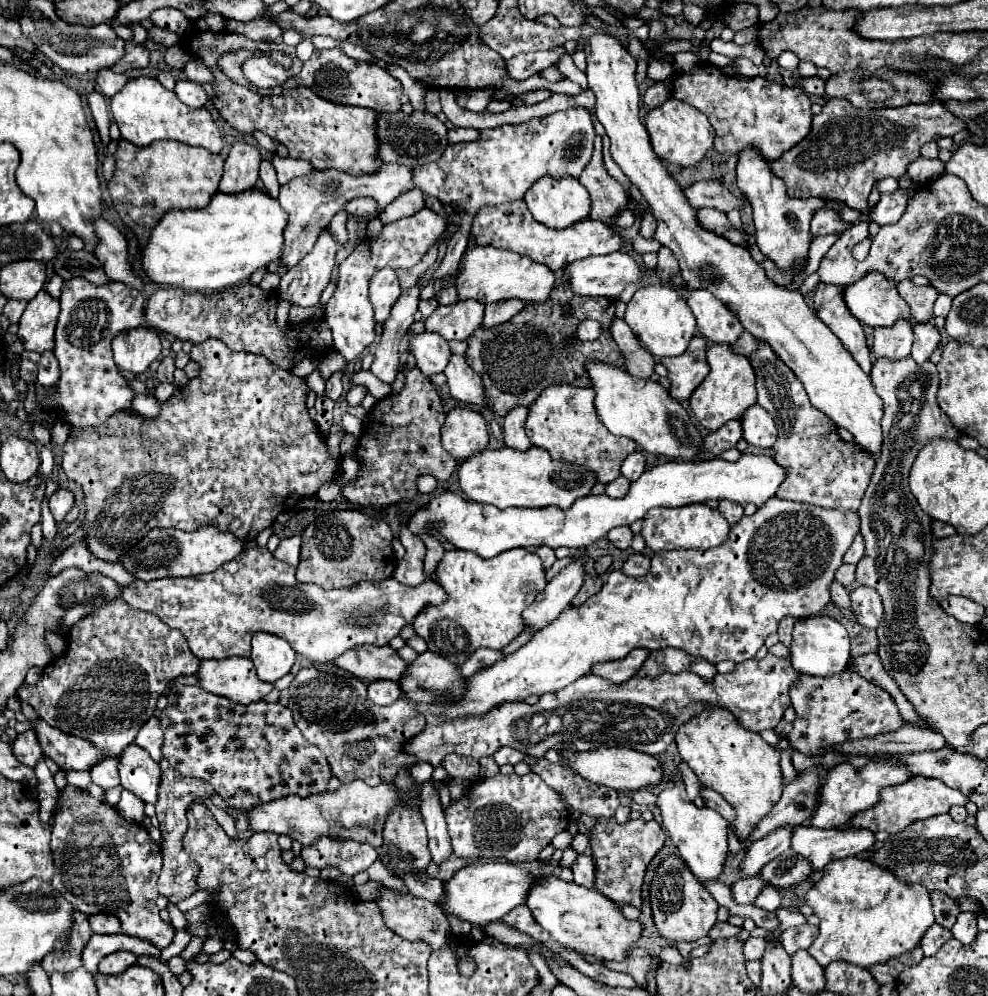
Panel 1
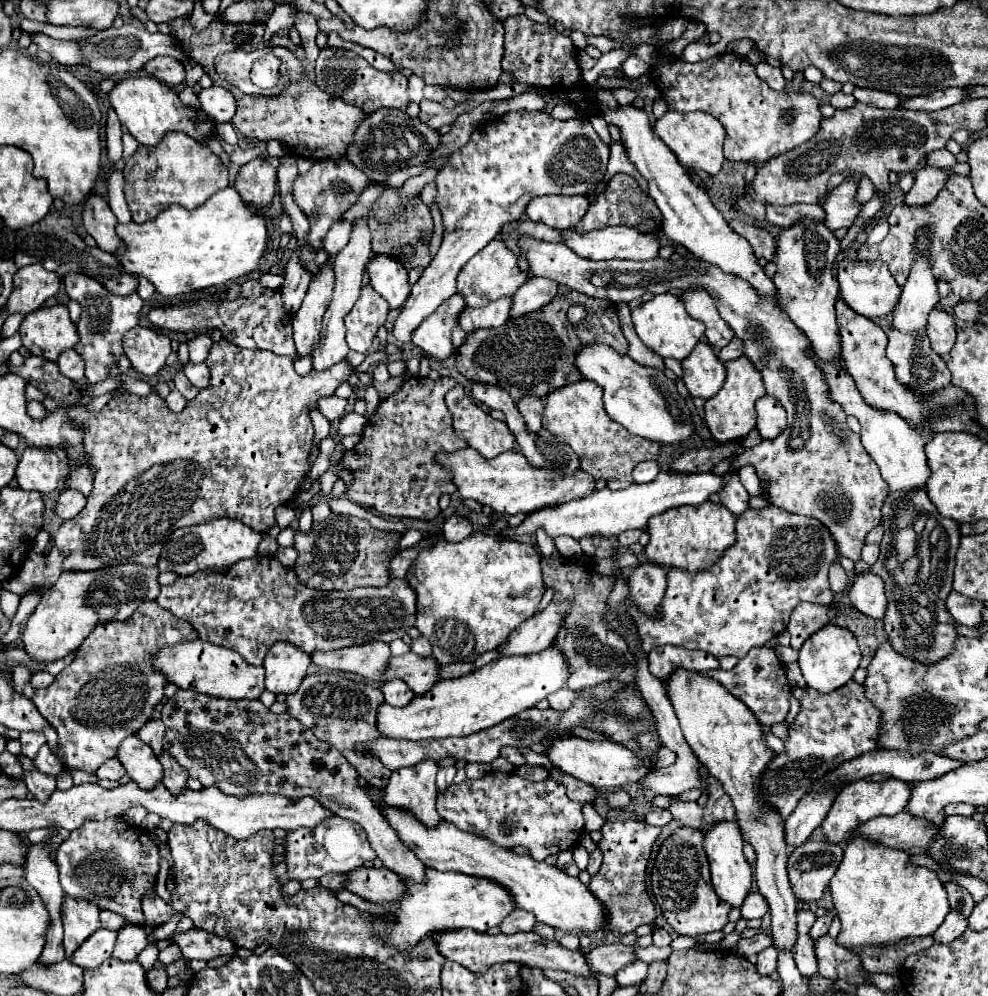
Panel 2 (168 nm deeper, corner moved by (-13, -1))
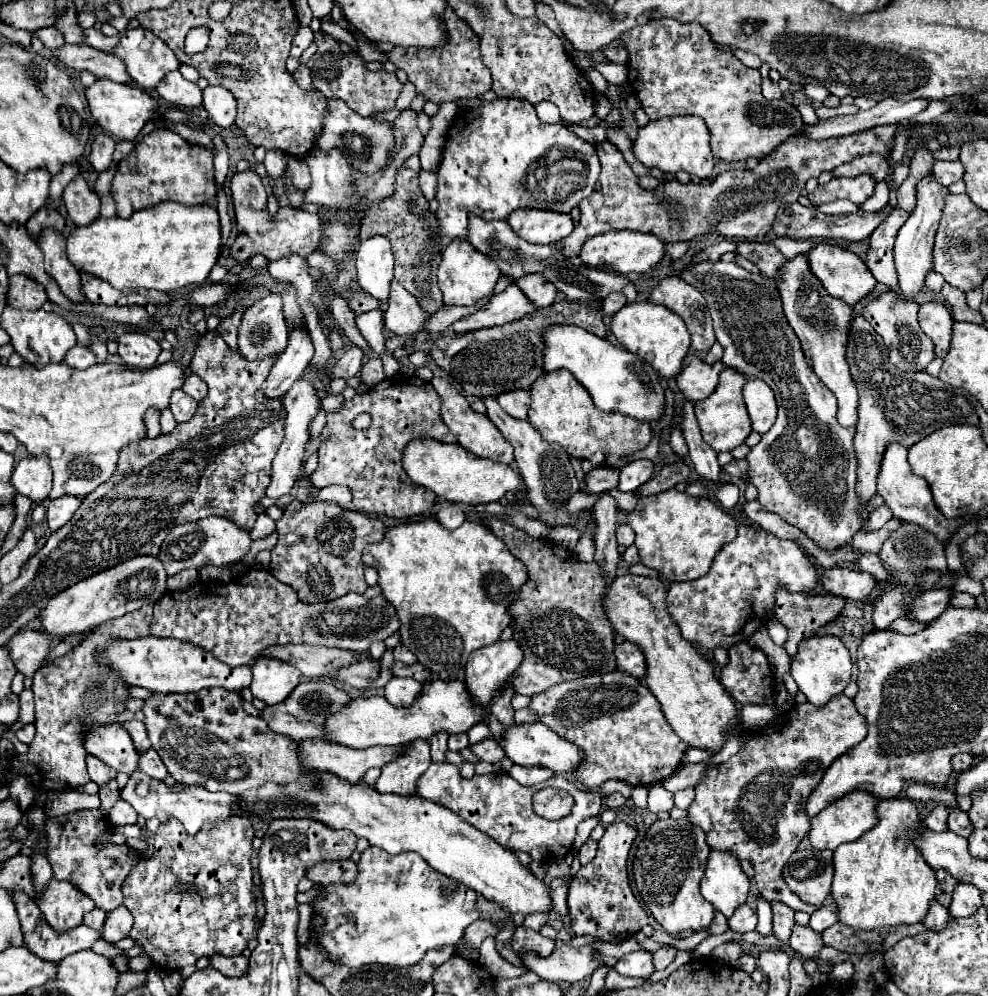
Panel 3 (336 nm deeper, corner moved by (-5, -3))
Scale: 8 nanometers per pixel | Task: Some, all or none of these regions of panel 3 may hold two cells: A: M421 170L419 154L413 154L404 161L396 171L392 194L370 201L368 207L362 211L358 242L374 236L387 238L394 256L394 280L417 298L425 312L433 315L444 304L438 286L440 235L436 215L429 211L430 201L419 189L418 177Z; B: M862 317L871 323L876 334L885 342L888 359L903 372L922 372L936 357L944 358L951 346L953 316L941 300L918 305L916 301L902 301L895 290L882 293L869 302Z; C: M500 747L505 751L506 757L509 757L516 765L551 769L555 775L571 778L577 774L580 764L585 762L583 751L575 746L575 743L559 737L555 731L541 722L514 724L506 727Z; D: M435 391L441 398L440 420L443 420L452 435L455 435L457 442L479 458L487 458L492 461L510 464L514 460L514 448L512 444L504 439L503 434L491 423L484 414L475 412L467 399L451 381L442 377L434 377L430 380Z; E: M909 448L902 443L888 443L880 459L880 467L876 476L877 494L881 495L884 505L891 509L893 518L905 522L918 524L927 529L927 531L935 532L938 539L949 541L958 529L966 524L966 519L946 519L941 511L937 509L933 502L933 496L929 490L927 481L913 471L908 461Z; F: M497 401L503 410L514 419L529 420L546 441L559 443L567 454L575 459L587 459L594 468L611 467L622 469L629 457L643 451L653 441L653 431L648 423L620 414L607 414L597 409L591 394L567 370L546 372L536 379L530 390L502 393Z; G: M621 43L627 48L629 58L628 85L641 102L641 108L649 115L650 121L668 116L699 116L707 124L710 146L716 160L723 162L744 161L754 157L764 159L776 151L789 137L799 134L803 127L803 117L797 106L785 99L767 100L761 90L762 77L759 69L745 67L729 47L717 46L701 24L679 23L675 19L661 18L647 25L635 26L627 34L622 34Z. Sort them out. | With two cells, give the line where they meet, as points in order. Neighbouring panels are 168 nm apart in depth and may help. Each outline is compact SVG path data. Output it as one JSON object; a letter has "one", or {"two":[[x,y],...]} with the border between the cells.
{"A":"one","B":{"two":[[920,305],[917,310],[919,326],[930,339],[936,356]]},"C":"one","D":"one","E":"one","F":{"two":[[530,390],[530,405],[528,419]]},"G":"one"}

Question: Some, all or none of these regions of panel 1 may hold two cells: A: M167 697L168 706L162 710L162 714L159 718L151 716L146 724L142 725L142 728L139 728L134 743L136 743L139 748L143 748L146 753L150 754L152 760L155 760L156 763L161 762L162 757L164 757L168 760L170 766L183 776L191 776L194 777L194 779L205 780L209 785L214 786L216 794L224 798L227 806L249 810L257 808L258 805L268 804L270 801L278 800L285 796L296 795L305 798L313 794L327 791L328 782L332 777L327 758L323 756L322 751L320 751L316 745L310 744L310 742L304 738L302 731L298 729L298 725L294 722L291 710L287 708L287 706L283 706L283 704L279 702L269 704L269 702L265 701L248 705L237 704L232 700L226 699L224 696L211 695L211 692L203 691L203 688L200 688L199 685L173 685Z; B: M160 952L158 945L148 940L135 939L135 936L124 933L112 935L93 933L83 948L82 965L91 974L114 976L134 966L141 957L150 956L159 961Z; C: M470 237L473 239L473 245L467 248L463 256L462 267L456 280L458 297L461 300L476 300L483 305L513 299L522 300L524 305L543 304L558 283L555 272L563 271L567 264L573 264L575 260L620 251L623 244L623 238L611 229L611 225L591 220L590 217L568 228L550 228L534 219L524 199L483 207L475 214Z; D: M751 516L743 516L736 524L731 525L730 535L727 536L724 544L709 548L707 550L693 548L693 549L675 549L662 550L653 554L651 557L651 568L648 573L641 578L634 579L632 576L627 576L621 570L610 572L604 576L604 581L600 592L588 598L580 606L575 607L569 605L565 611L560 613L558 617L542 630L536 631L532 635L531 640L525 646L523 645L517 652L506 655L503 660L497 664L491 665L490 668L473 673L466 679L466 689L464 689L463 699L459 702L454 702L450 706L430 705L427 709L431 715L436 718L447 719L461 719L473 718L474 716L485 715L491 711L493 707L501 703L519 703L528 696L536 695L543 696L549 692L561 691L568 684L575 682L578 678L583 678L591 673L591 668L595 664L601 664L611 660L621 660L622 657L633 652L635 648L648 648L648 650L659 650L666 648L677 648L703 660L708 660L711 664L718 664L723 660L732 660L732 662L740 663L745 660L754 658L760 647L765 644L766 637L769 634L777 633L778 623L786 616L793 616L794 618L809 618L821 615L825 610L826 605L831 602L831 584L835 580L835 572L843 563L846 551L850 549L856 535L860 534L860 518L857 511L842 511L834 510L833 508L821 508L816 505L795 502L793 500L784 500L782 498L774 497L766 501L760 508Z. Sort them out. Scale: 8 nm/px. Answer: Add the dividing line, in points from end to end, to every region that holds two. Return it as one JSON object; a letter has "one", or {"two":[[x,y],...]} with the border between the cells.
{"A":{"two":[[159,718],[158,723],[163,729],[161,746],[163,756]]},"B":{"two":[[137,958],[130,951],[114,951],[106,955],[97,964],[97,972]]},"C":{"two":[[472,246],[492,245],[507,248],[543,263],[554,272]]},"D":"one"}

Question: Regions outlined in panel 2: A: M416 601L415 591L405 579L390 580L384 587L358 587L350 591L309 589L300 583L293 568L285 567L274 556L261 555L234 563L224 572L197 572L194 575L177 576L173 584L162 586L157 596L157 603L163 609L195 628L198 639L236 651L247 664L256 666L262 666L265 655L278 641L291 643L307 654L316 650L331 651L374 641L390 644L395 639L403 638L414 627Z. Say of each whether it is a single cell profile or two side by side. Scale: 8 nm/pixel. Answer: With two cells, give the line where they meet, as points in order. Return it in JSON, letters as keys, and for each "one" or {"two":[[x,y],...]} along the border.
{"A":"one"}

